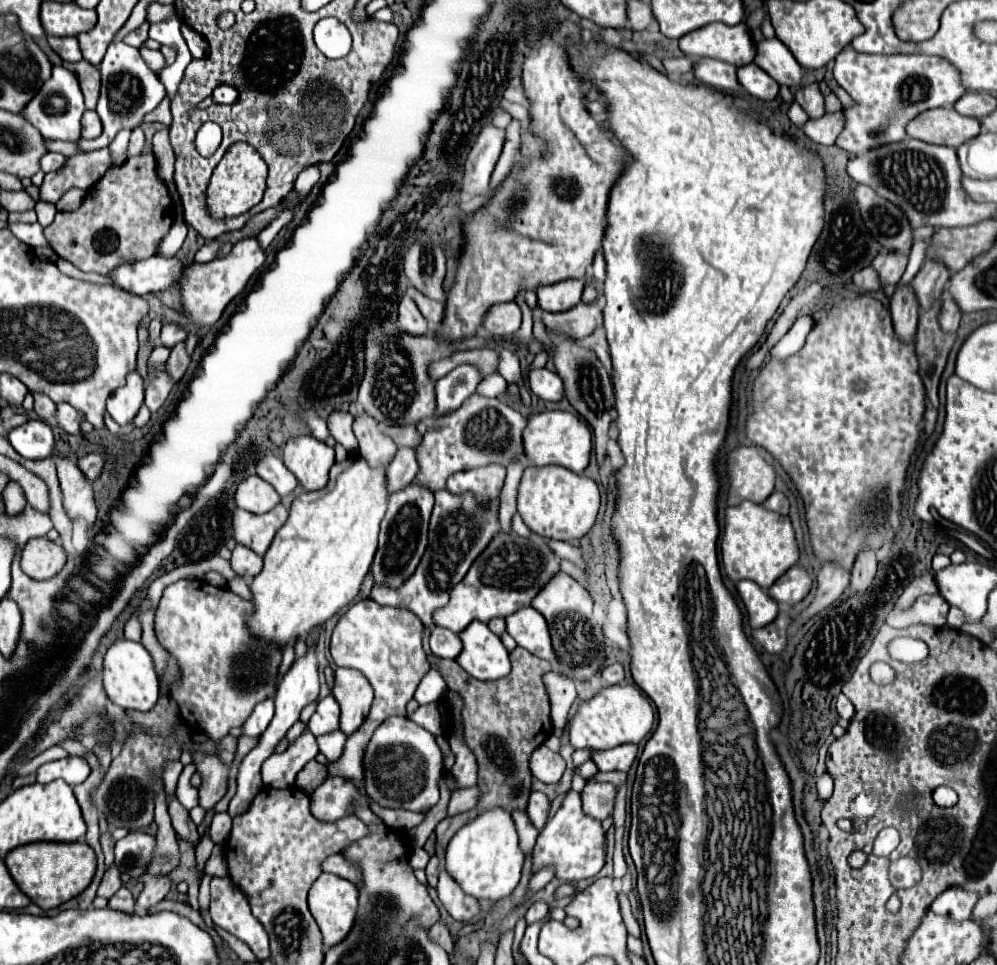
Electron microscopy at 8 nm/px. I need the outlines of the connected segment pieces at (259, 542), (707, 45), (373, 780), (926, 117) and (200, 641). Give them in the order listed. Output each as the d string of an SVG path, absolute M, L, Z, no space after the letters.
M279 504L275 510L267 514L247 514L245 510L235 510L233 512L233 530L235 530L235 540L239 544L249 546L257 554L265 554L267 548L273 542L275 532L285 524L287 520L287 510L283 504Z
M721 22L703 26L683 36L679 40L679 48L687 56L715 58L733 66L751 64L757 50L745 22L735 26L727 26Z
M391 716L371 736L363 756L365 792L383 808L427 812L439 802L439 780L443 774L441 750L425 728L409 718Z
M933 108L915 116L905 130L909 138L957 148L969 138L975 138L981 130L981 124L975 118L961 116L953 108Z
M179 580L163 590L155 612L157 640L175 654L183 670L183 682L171 690L171 698L179 704L183 722L203 730L211 740L241 726L255 704L277 688L281 652L261 646L247 634L245 614L251 610L251 602L229 588L215 588L203 580Z

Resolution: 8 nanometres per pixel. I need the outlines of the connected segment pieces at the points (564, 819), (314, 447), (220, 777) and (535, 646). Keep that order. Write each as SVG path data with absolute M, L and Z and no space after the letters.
M569 790L563 800L563 806L547 822L547 826L541 830L541 834L537 838L537 844L533 850L533 872L537 872L539 868L543 868L547 864L553 864L555 876L561 880L577 882L583 878L591 878L605 864L603 846L605 846L605 832L601 828L601 822L585 816L581 810L579 794Z
M299 436L285 444L283 460L305 490L321 490L329 482L335 450L313 436Z
M193 754L193 762L197 772L203 776L203 784L199 786L199 804L209 812L227 792L229 766L211 754Z
M531 606L511 614L505 618L507 622L507 632L519 640L519 646L523 646L525 650L529 650L531 654L553 662L555 654L549 634L548 624Z

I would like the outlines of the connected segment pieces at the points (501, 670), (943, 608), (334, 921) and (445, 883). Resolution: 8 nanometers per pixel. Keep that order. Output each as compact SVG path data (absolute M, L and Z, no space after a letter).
M475 620L459 634L463 652L457 656L459 666L477 680L499 680L511 672L509 652L487 624Z
M925 594L915 600L915 604L905 612L891 612L887 624L893 628L907 628L915 624L925 624L931 628L941 628L947 620L949 604L939 594Z
M321 874L315 880L315 884L309 890L309 908L321 928L323 948L337 946L353 930L353 924L357 918L357 906L359 906L357 900L359 900L359 892L355 890L355 886L351 886L351 882L335 876L335 874Z
M441 842L435 844L435 856L439 858L439 900L443 902L445 910L461 924L467 924L479 916L479 904L473 896L463 894L461 886L447 874L445 870L445 846Z

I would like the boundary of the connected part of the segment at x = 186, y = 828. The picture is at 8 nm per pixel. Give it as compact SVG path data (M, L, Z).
M171 798L169 802L169 816L173 820L173 828L177 836L195 848L200 842L197 826L192 822L189 812L179 804L177 798Z

